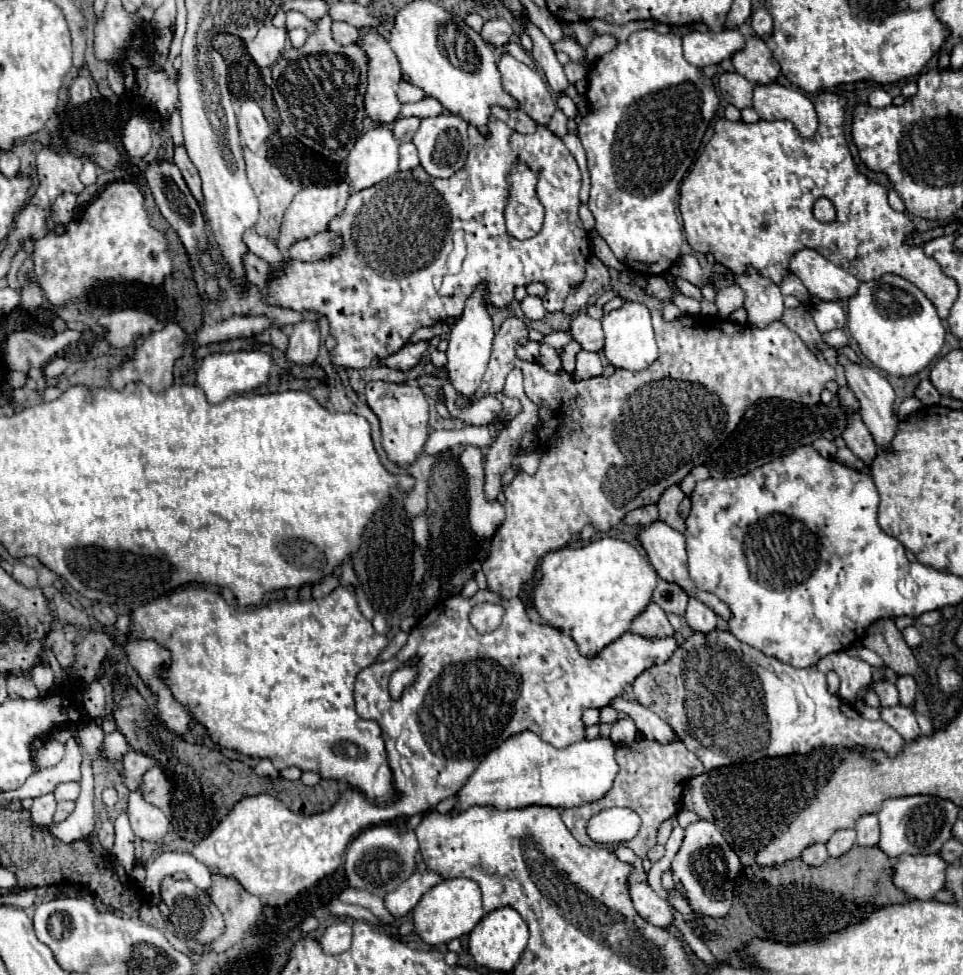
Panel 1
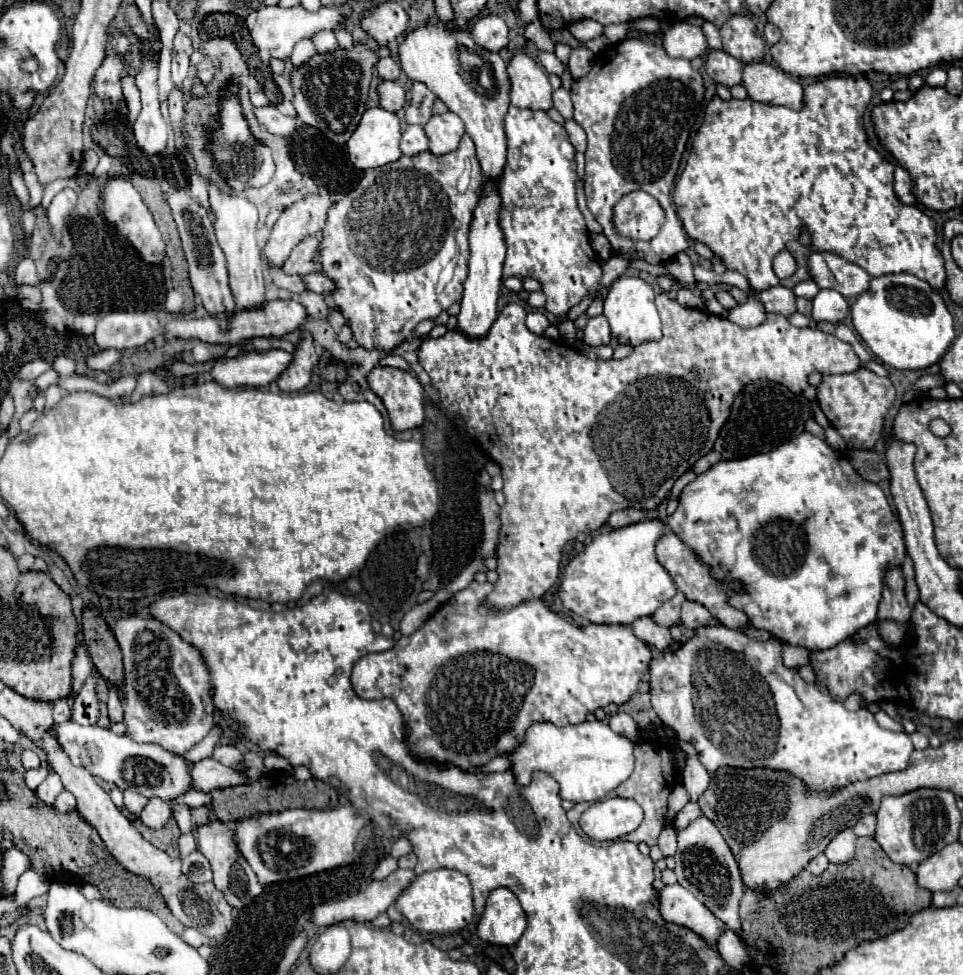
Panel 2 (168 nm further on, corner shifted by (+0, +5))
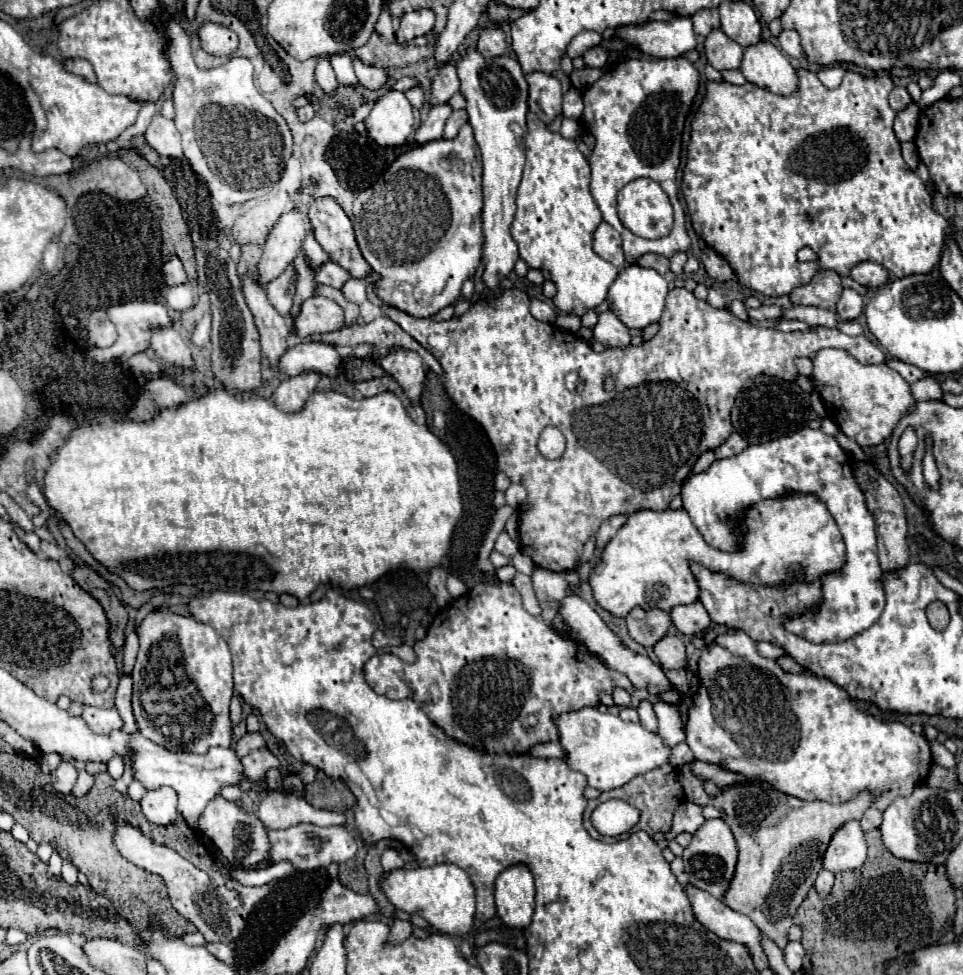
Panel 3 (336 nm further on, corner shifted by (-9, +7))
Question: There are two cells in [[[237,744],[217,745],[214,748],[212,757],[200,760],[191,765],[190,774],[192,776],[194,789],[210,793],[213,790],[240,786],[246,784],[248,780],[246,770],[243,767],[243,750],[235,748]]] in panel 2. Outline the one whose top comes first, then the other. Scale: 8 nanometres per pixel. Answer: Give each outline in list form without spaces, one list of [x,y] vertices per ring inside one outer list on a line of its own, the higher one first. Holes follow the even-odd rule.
[[[237,744],[217,745],[214,748],[212,758],[221,762],[224,766],[240,769],[243,767],[243,750],[235,748]]]
[[[212,757],[192,764],[190,774],[194,789],[208,793],[217,789],[240,786],[250,780],[244,767],[237,769],[224,766]]]

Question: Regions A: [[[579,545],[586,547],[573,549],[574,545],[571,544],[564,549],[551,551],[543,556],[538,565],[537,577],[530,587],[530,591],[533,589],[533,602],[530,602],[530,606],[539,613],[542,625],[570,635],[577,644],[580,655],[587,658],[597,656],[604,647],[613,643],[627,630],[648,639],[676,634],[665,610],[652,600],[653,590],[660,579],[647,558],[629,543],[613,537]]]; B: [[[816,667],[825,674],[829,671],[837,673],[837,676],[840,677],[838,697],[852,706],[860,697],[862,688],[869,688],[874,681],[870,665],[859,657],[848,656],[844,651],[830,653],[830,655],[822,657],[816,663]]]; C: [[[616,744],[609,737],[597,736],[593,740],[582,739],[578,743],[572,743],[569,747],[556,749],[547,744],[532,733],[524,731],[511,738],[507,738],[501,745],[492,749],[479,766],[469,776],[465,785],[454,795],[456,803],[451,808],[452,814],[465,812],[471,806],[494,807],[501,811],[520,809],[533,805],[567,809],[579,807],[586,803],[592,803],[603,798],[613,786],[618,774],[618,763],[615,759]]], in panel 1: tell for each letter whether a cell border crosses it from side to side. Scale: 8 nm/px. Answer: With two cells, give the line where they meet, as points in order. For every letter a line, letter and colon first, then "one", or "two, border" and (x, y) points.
A: two, border (651, 599), (632, 619), (630, 629)
B: one
C: one

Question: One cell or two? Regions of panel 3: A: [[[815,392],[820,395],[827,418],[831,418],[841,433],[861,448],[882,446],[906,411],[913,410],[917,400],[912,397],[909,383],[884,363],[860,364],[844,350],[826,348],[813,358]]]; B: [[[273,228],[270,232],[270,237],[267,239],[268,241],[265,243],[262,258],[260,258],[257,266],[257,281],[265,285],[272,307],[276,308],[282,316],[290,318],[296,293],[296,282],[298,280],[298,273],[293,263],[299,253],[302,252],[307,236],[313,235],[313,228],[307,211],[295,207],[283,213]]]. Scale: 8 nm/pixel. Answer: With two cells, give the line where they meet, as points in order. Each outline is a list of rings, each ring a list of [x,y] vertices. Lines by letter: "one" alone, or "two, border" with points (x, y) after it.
A: one
B: two, border (292, 265), (288, 265), (265, 285)

